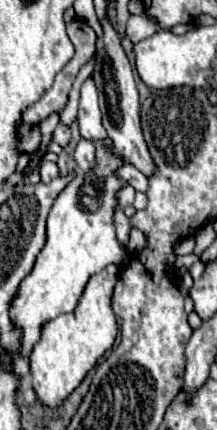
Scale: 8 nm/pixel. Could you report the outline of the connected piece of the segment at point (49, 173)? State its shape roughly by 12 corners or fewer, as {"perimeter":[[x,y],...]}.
{"perimeter":[[45,160],[39,168],[41,182],[47,184],[59,176],[55,162]]}

